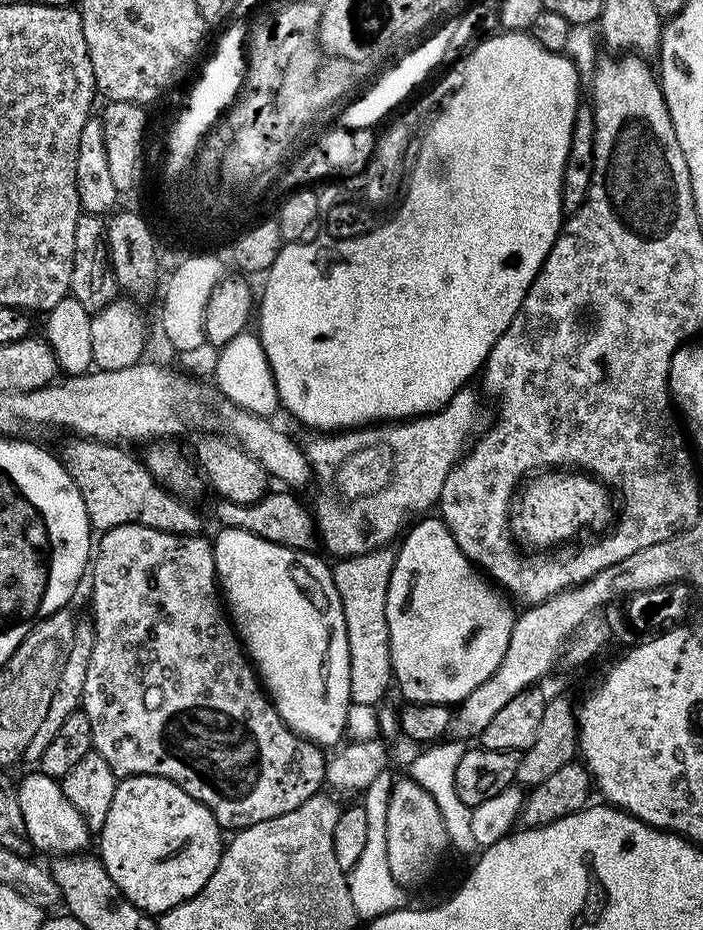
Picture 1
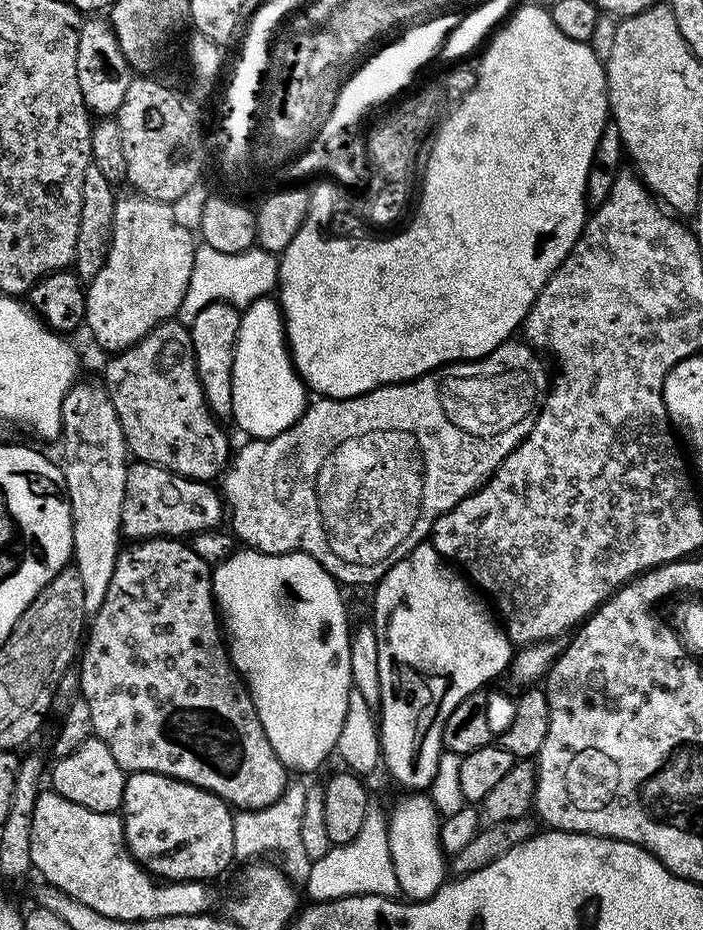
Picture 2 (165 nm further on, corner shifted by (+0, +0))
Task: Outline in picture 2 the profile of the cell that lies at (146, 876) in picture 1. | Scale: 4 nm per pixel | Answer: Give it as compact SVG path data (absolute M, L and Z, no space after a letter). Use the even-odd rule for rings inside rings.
M134 772L124 782L122 819L127 851L147 872L164 882L212 882L219 872L226 871L228 863L234 860L233 813L233 809L213 792L175 780L172 776L163 776L160 772Z

